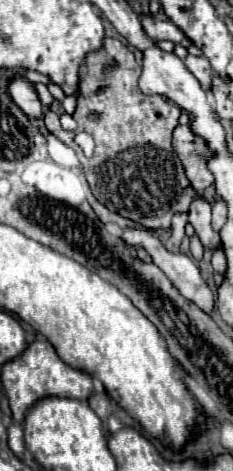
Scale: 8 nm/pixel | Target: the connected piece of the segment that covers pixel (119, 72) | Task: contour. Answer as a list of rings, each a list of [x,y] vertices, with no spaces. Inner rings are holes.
[[[105,37],[103,47],[91,51],[83,61],[83,67],[79,67],[80,97],[73,119],[79,125],[77,131],[87,131],[95,139],[95,153],[91,159],[87,159],[73,141],[75,131],[65,131],[61,127],[55,111],[45,109],[45,125],[49,133],[77,151],[85,177],[99,203],[151,231],[167,231],[173,213],[187,211],[189,203],[197,197],[197,191],[187,181],[171,147],[171,135],[177,127],[181,109],[163,95],[143,95],[137,87],[139,75],[141,65],[135,61],[135,55],[127,45],[109,37]],[[109,59],[119,61],[119,67],[110,71]]]

